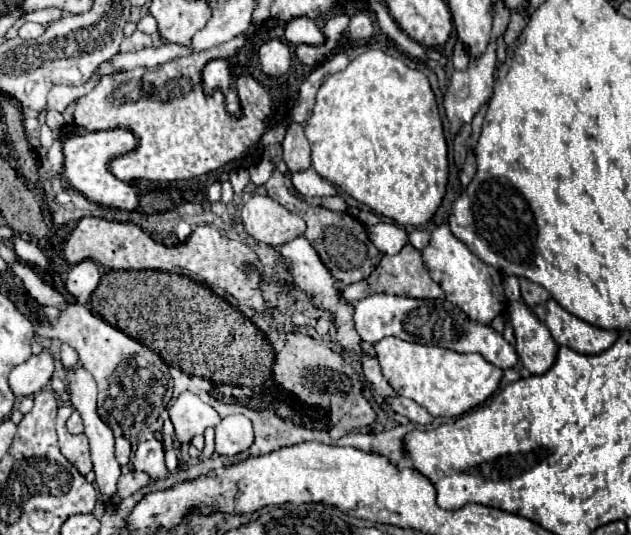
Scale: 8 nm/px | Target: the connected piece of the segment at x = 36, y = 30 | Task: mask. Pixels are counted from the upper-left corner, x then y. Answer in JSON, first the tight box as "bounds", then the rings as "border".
{"bounds":[18,23,46,39],"border":[[[24,23],[24,25],[18,29],[18,35],[20,35],[22,39],[36,39],[36,37],[40,37],[44,31],[46,31],[46,25],[40,25],[40,23]]]}

